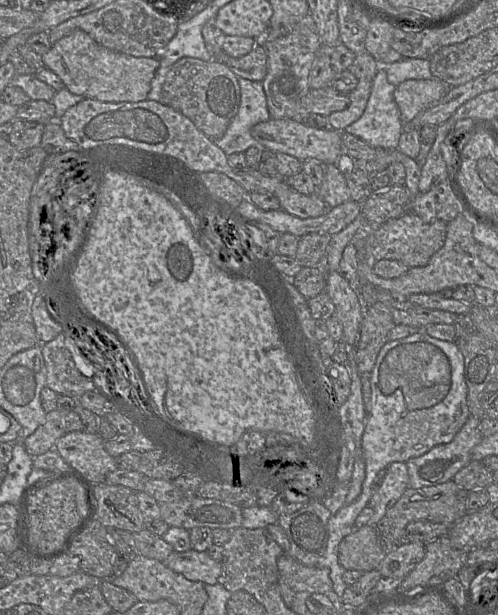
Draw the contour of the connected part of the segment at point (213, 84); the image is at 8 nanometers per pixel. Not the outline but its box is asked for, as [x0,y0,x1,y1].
[162,57,239,140]

